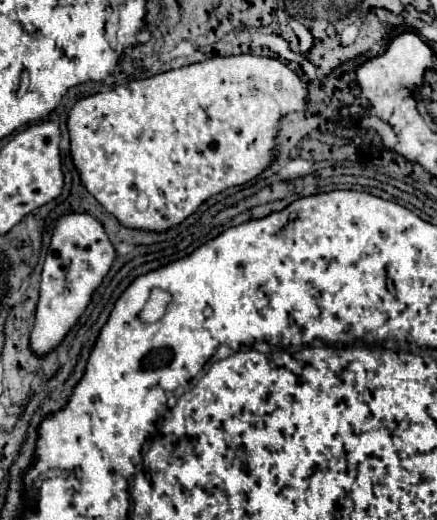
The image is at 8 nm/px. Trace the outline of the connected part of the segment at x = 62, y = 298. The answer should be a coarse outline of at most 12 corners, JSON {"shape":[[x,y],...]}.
{"shape":[[93,215],[57,219],[31,347],[49,353],[111,269]]}

